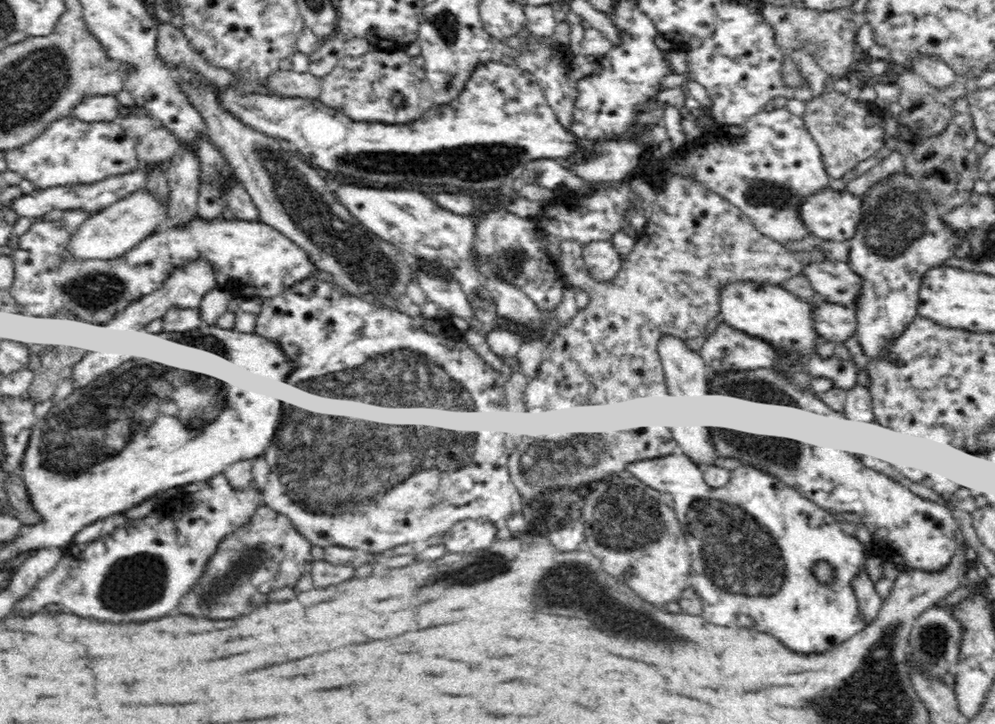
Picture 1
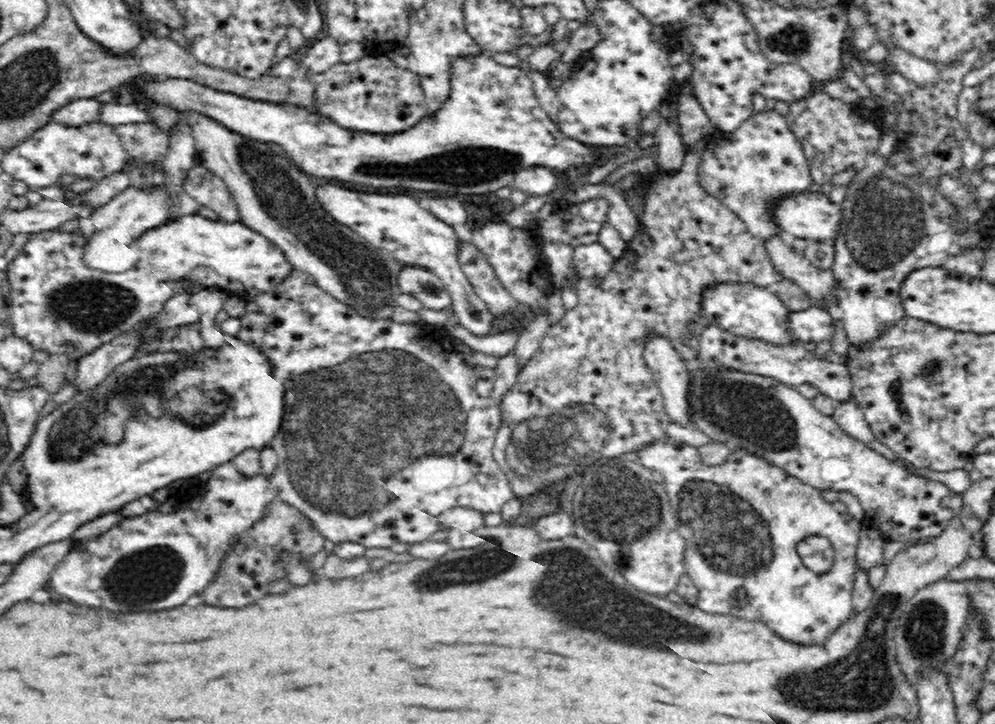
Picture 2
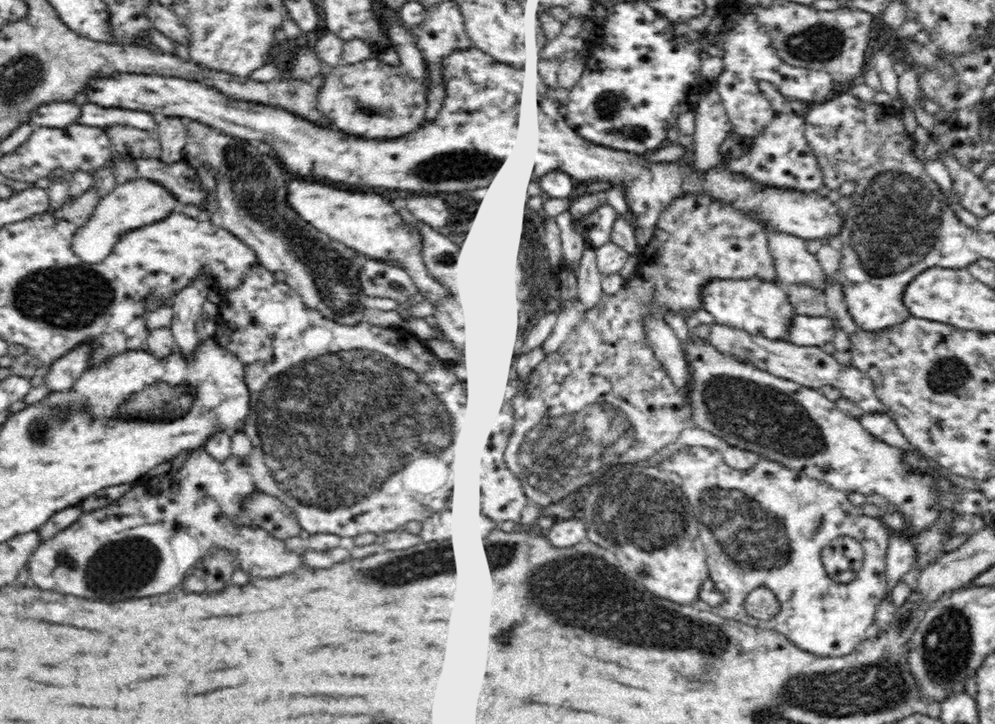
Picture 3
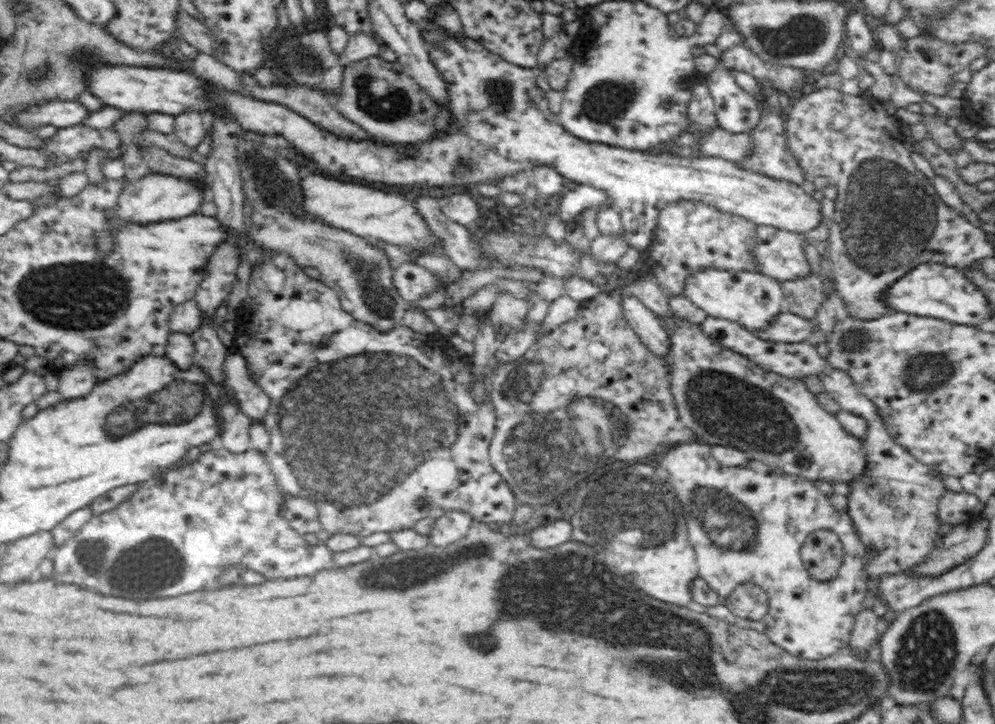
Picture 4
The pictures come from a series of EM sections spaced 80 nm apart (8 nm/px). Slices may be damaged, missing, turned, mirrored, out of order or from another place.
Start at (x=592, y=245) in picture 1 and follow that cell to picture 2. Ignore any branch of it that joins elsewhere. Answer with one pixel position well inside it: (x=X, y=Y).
(x=593, y=261)

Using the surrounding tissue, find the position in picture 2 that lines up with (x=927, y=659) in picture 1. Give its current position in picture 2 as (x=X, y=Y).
(x=922, y=641)

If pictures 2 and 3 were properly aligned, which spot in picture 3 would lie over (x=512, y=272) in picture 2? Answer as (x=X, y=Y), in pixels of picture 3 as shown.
(x=539, y=279)

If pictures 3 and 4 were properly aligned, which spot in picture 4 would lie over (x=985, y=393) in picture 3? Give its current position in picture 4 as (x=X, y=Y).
(x=966, y=391)

